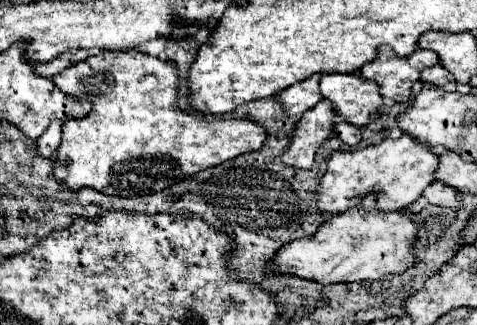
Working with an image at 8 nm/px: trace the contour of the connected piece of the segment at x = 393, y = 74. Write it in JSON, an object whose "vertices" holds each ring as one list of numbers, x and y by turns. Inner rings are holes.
{"vertices":[[382,46,378,58,362,66,362,78,376,80,382,96,396,102,410,102,414,82,420,80,424,68,434,64,438,64,438,54,432,50,418,48,412,56,400,58,390,50,390,46]]}

